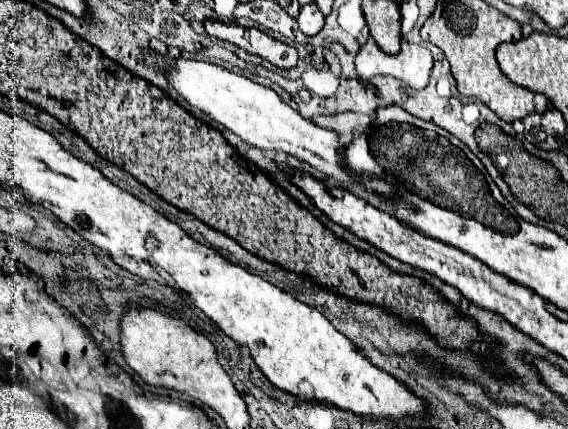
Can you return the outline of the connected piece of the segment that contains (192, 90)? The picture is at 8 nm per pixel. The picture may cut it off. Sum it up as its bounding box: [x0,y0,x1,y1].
[140,48,394,208]

